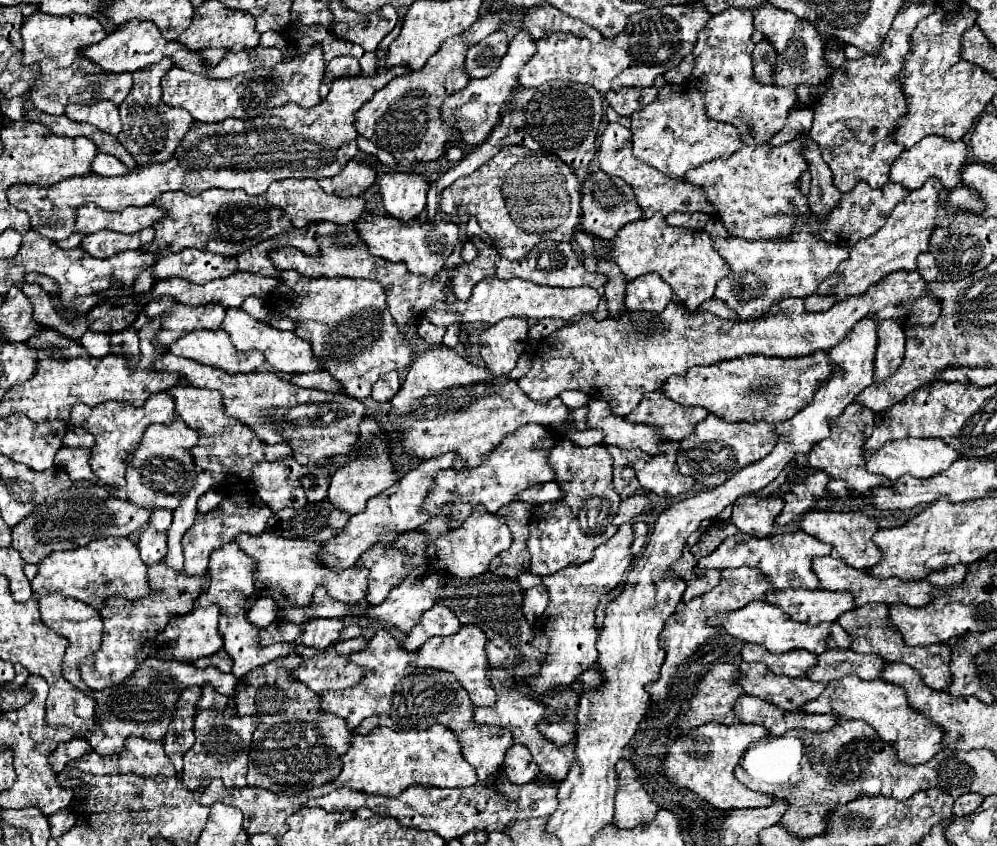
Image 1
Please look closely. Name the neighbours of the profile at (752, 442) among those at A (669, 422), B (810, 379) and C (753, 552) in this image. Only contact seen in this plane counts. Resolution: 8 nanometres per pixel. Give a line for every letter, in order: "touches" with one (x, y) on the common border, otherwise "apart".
A: touches (694, 428)
B: touches (742, 420)
C: apart

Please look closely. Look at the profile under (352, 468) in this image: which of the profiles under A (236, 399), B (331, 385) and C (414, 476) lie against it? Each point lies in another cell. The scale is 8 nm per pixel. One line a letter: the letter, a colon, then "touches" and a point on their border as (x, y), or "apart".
A: touches (356, 435)
B: apart
C: touches (377, 494)

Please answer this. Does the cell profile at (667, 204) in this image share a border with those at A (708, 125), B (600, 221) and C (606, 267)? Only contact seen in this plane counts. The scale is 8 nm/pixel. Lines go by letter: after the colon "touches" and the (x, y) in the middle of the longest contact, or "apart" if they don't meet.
A: touches (649, 164)
B: touches (637, 201)
C: apart

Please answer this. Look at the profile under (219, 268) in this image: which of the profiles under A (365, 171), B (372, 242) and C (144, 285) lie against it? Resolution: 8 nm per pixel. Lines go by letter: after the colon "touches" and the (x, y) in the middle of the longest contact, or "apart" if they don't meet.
A: apart
B: apart
C: touches (152, 274)

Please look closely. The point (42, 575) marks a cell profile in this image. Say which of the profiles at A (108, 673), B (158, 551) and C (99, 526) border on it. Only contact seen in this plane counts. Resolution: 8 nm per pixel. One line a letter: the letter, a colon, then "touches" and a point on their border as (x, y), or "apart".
A: touches (131, 599)
B: touches (140, 556)
C: touches (80, 546)

